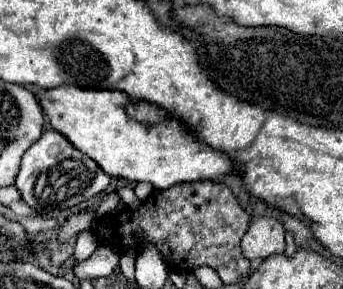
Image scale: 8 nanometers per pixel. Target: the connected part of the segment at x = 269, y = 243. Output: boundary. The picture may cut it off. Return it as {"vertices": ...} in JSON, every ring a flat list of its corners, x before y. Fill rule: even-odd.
{"vertices":[[252,217,242,251,246,259,266,259,272,253,284,251,284,225,276,217]]}

